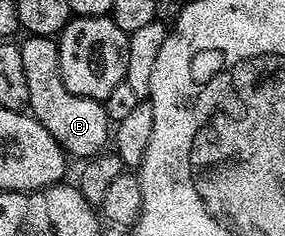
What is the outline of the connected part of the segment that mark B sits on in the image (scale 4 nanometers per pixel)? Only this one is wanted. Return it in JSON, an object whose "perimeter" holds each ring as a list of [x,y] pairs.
{"perimeter":[[[27,35],[26,41],[18,44],[20,62],[24,62],[24,79],[28,81],[28,112],[56,138],[67,157],[97,156],[107,147],[112,136],[112,121],[103,101],[72,94],[60,78],[60,54],[57,39],[49,36]]]}

